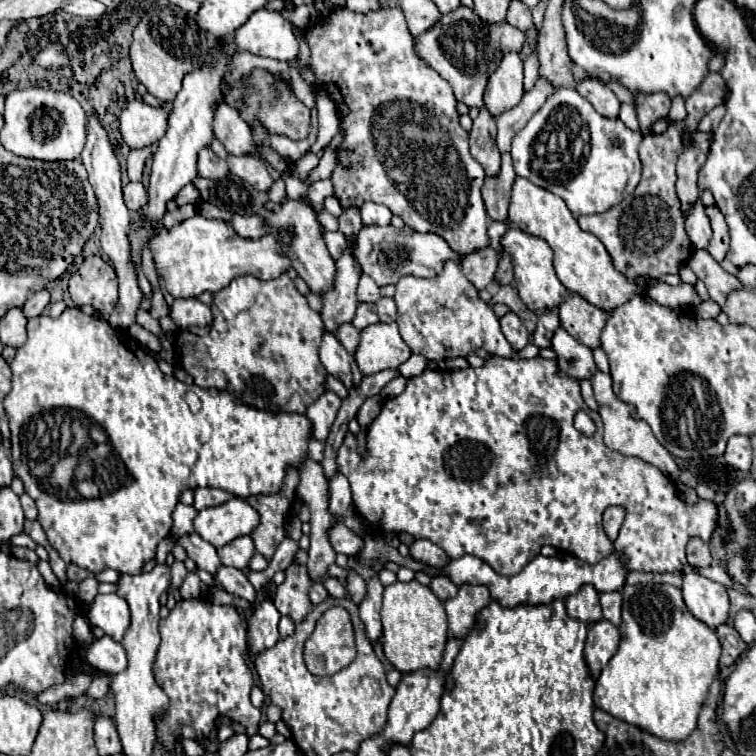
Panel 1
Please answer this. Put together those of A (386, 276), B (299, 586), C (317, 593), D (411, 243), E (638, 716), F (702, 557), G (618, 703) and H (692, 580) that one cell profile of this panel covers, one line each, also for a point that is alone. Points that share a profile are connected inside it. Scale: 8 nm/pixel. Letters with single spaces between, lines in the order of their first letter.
A D
B
C
E G
F
H

